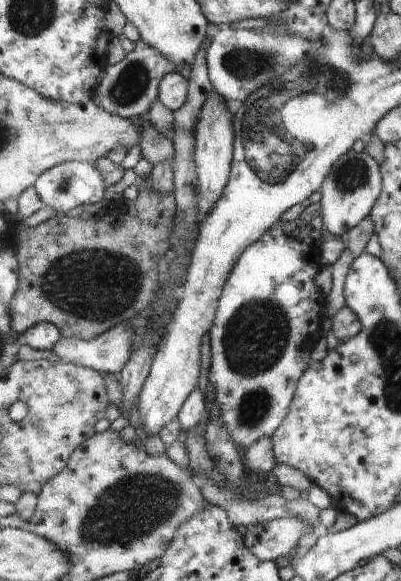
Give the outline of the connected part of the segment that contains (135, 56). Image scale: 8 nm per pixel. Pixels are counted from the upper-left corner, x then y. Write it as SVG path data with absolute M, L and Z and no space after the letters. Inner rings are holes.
M138 41L135 48L127 53L117 64L107 65L102 77L98 80L93 98L97 106L119 117L135 120L147 116L158 100L158 87L162 80L177 70L177 65L163 57L150 45Z

